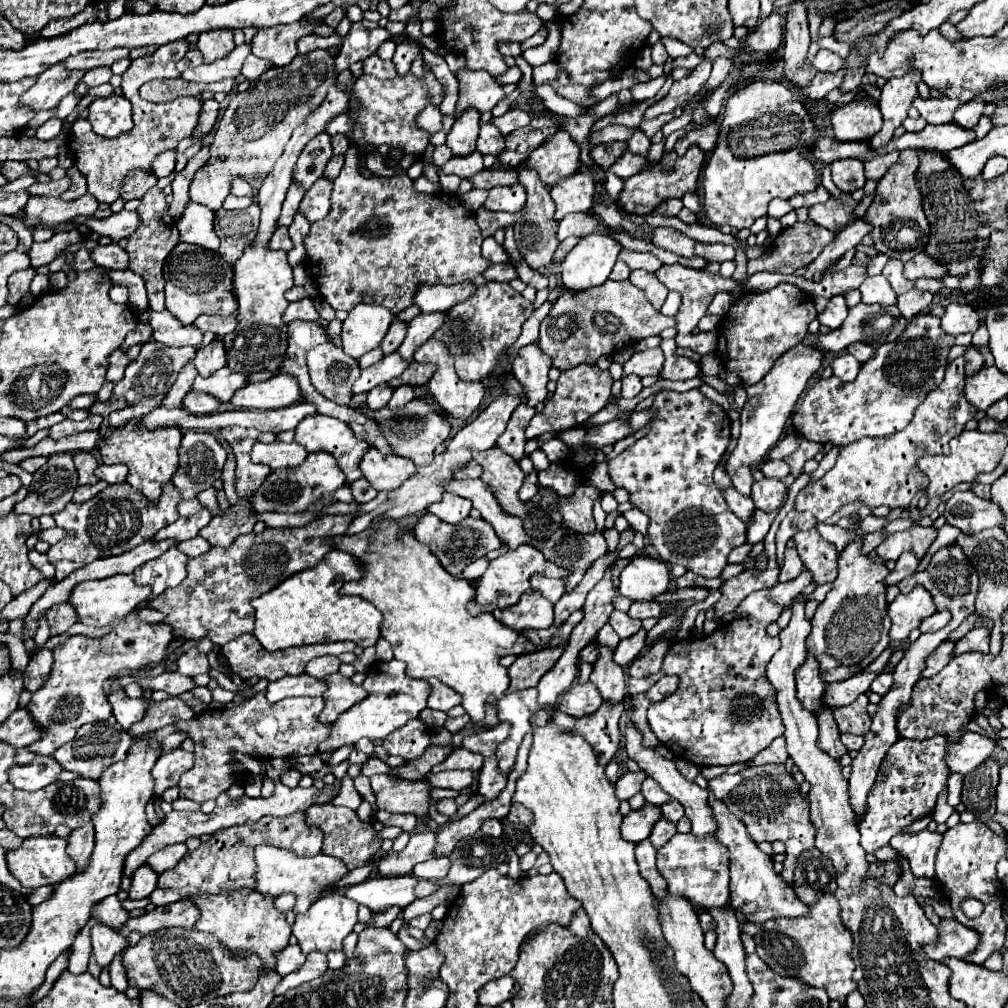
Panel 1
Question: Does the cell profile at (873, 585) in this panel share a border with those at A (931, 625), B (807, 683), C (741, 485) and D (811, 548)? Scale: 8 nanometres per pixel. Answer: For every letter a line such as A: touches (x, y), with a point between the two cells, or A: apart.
A: apart
B: touches (818, 668)
C: apart
D: touches (837, 567)

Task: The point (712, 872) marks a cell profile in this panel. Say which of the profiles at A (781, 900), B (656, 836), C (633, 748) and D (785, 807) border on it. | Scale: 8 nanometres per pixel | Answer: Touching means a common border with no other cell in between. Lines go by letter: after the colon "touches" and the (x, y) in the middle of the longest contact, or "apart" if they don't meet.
A: touches (728, 865)
B: touches (667, 841)
C: touches (701, 838)
D: apart

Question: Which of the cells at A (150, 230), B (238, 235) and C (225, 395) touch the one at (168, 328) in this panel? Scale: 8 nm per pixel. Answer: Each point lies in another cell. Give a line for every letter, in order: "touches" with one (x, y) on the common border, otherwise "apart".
A: touches (157, 311)
B: apart
C: apart

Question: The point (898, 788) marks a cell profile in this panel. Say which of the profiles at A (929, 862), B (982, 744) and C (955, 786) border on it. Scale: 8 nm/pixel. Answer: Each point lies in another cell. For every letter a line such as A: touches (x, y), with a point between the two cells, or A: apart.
A: touches (896, 834)
B: touches (946, 757)
C: touches (947, 780)

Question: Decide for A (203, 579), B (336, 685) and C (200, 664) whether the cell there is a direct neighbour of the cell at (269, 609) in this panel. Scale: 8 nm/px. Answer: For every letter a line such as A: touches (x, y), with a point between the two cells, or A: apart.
A: touches (278, 584)
B: apart
C: apart

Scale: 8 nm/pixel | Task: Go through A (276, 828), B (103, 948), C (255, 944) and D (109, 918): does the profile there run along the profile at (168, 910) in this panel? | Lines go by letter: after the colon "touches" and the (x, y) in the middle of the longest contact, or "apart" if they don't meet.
A: touches (173, 901)
B: touches (120, 934)
C: touches (196, 909)
D: touches (123, 923)

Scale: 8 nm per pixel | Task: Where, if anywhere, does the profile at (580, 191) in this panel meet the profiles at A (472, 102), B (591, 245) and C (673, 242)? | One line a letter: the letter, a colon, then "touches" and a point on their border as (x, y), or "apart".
A: apart
B: apart
C: apart

